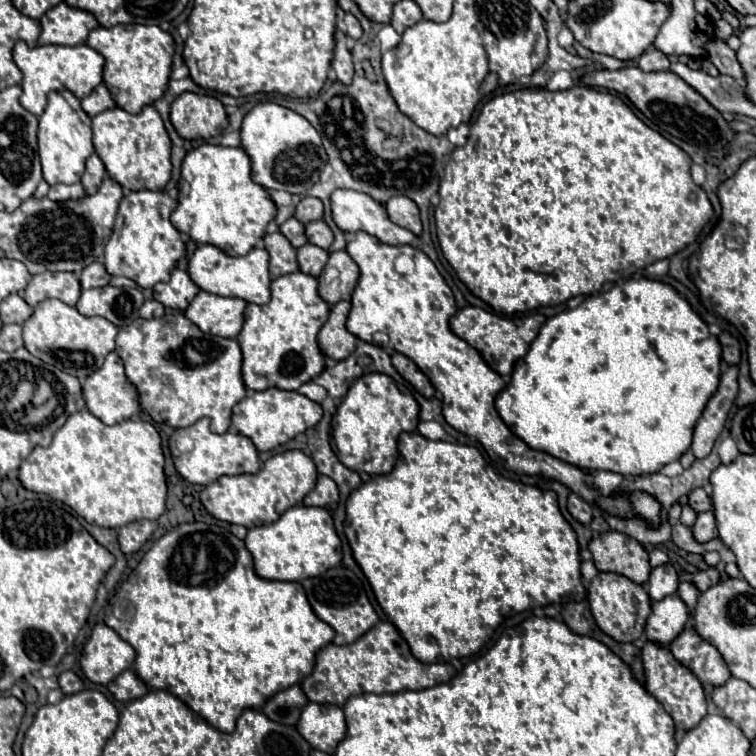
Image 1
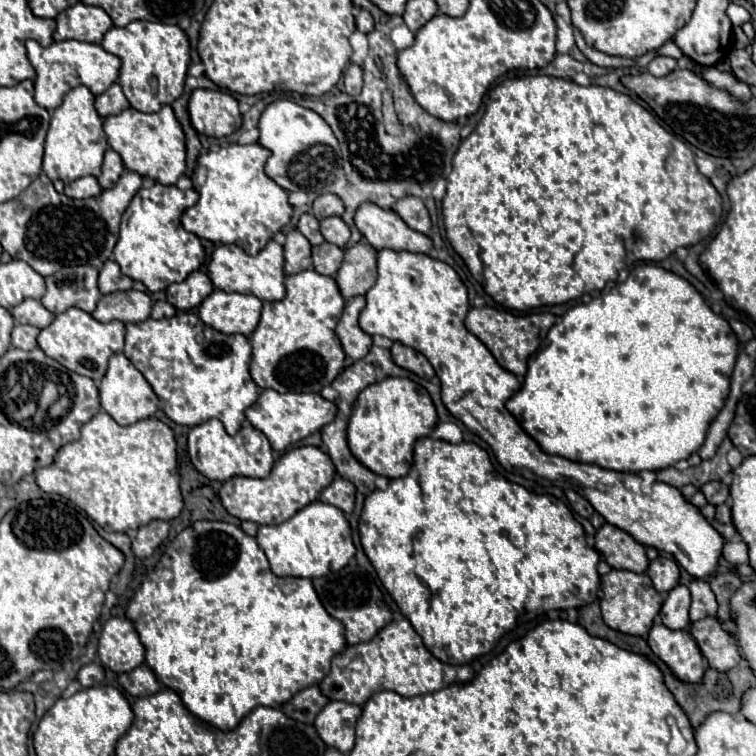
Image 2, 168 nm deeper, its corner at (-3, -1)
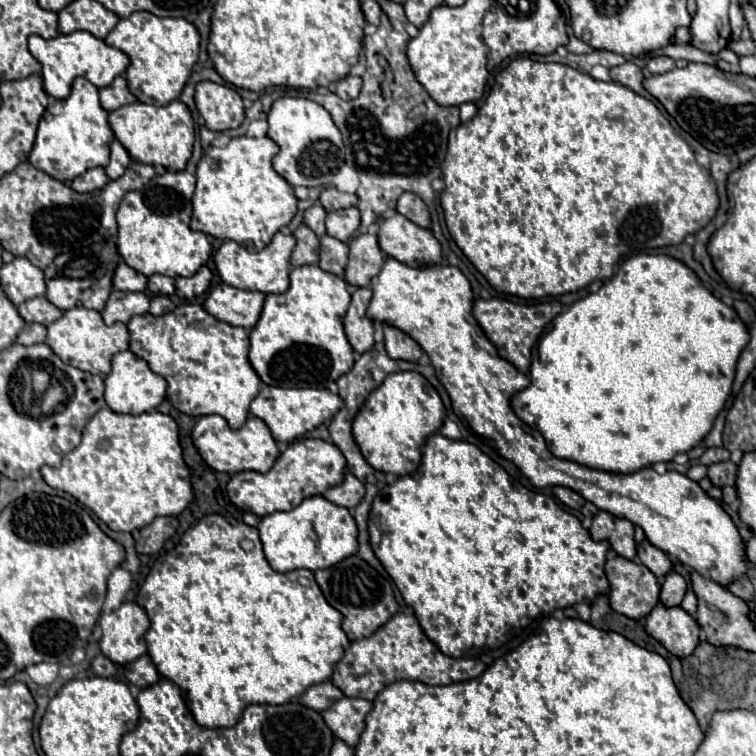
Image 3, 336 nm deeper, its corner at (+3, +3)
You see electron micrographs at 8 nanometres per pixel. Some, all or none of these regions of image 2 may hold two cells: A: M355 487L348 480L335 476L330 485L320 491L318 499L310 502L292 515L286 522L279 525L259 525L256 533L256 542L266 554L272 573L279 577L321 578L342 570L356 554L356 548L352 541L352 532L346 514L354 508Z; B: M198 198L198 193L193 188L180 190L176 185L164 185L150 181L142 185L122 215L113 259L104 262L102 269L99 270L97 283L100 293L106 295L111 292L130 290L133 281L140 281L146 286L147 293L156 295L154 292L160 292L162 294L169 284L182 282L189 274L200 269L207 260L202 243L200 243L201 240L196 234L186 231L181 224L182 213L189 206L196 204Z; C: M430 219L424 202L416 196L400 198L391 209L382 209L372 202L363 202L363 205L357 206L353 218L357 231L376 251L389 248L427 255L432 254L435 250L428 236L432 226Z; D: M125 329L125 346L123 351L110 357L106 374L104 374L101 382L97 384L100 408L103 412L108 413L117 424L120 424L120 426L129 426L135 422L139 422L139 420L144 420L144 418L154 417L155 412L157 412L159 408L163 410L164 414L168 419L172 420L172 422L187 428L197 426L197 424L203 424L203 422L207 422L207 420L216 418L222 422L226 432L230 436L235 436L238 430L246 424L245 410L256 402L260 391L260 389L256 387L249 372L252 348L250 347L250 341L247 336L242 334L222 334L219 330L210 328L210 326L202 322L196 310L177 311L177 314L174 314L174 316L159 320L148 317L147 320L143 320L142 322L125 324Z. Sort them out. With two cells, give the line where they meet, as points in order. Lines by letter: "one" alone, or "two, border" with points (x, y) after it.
A: two, border (317, 499), (337, 506), (345, 514)
B: two, border (113, 258), (119, 269), (133, 280)
C: two, border (391, 209), (410, 227), (427, 234)
D: two, border (123, 352), (123, 355), (147, 381), (157, 397), (160, 407)

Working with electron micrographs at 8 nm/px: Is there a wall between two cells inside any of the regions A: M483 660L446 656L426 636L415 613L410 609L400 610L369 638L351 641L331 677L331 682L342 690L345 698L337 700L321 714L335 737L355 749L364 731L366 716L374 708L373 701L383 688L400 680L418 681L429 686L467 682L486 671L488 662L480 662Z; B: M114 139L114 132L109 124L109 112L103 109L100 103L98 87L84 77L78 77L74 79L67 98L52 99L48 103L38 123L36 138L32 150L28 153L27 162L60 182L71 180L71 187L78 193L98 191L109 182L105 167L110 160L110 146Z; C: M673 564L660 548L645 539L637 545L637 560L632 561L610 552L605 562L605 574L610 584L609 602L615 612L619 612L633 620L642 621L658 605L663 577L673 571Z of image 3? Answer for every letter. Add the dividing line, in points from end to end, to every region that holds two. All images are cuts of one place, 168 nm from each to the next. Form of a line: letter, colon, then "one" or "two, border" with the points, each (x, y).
A: two, border (345, 697), (361, 697), (372, 701)
B: two, border (104, 167), (90, 167), (71, 180)
C: two, border (637, 559), (649, 569), (661, 580)

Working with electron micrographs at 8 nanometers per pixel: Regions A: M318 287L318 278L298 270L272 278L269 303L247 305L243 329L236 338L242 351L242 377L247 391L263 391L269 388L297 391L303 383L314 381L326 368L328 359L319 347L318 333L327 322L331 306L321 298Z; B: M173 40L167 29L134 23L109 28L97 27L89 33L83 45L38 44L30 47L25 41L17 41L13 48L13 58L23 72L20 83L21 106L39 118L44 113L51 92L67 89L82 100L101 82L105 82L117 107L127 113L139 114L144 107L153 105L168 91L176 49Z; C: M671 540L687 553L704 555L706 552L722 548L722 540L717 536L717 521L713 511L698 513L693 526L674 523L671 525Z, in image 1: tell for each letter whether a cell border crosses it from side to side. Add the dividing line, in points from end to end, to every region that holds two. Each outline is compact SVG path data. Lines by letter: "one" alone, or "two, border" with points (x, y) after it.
A: one
B: two, border (85, 44), (94, 48), (104, 59), (103, 81)
C: two, border (691, 526), (693, 537), (698, 541), (707, 541), (716, 536)

